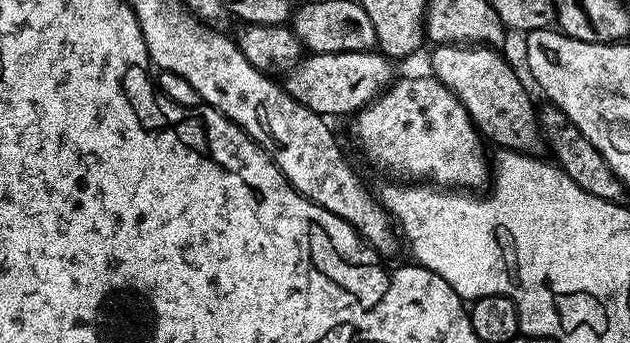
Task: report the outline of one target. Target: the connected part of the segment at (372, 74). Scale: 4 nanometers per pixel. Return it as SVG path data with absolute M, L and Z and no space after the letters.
M377 51L313 53L286 74L283 86L293 99L319 116L347 117L373 102L394 82L392 66L389 57Z

